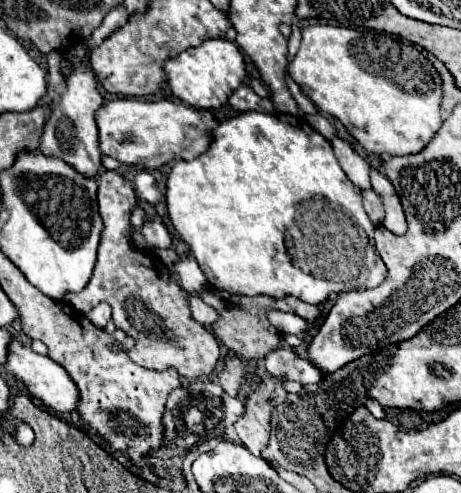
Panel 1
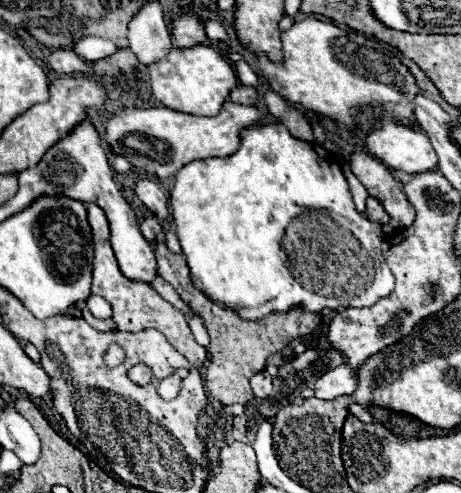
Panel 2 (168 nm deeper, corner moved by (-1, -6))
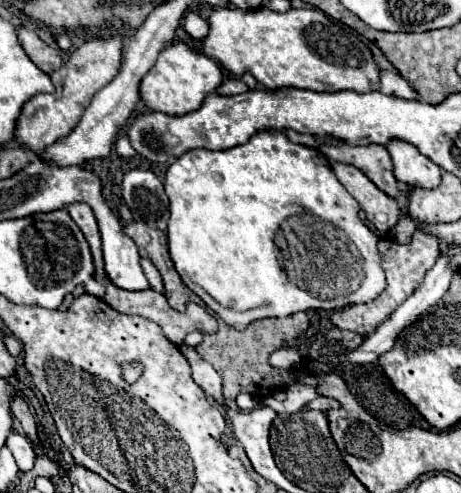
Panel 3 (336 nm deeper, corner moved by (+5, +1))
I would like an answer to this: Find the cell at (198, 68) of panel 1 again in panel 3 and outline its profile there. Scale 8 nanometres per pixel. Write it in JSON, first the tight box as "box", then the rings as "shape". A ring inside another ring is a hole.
{"box":[141,41,223,115],"shape":[[[177,41],[159,53],[155,65],[143,77],[141,99],[153,111],[163,111],[169,115],[185,115],[197,111],[203,105],[205,97],[213,93],[221,85],[221,81],[223,73],[215,59],[193,51],[187,43]]]}

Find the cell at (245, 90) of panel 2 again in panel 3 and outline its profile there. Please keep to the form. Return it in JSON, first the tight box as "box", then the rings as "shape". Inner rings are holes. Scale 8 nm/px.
{"box":[217,77,249,95],"shape":[[[239,77],[225,79],[217,89],[219,95],[239,95],[239,93],[245,93],[245,91],[249,91],[249,87]]]}

